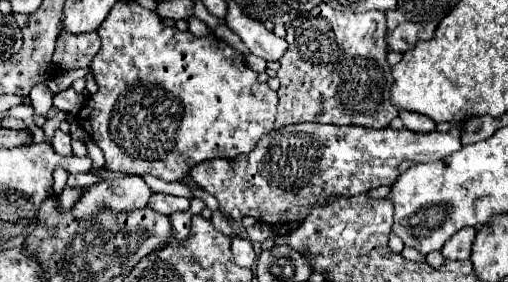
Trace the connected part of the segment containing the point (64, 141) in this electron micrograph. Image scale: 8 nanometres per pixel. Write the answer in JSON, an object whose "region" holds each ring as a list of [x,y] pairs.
{"region":[[[58,129],[58,131],[54,133],[54,139],[52,139],[52,147],[54,147],[54,151],[56,151],[58,155],[70,157],[70,155],[72,155],[72,139],[70,139],[70,135]]]}

